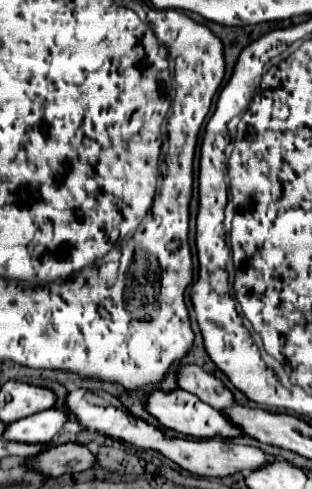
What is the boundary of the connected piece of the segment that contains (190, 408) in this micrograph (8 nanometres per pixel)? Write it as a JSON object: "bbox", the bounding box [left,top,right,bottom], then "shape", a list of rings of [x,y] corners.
{"bbox":[144,388,242,438],"shape":[[[156,388],[156,390],[148,392],[148,396],[144,400],[144,408],[152,418],[156,418],[160,422],[160,426],[164,426],[166,430],[174,430],[178,434],[184,434],[184,436],[192,436],[192,438],[234,438],[234,436],[242,436],[240,428],[236,428],[232,422],[228,422],[228,418],[224,414],[220,414],[218,410],[204,404],[200,398],[196,398],[194,394],[190,394],[182,388],[176,388],[176,390]]]}

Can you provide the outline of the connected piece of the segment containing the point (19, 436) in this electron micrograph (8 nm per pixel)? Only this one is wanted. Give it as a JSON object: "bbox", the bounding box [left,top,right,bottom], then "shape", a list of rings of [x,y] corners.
{"bbox":[4,408,68,444],"shape":[[[58,408],[44,410],[40,414],[32,414],[20,422],[8,424],[4,438],[6,440],[18,440],[18,442],[28,442],[28,444],[38,444],[38,442],[52,442],[64,424],[68,422],[68,414]]]}

